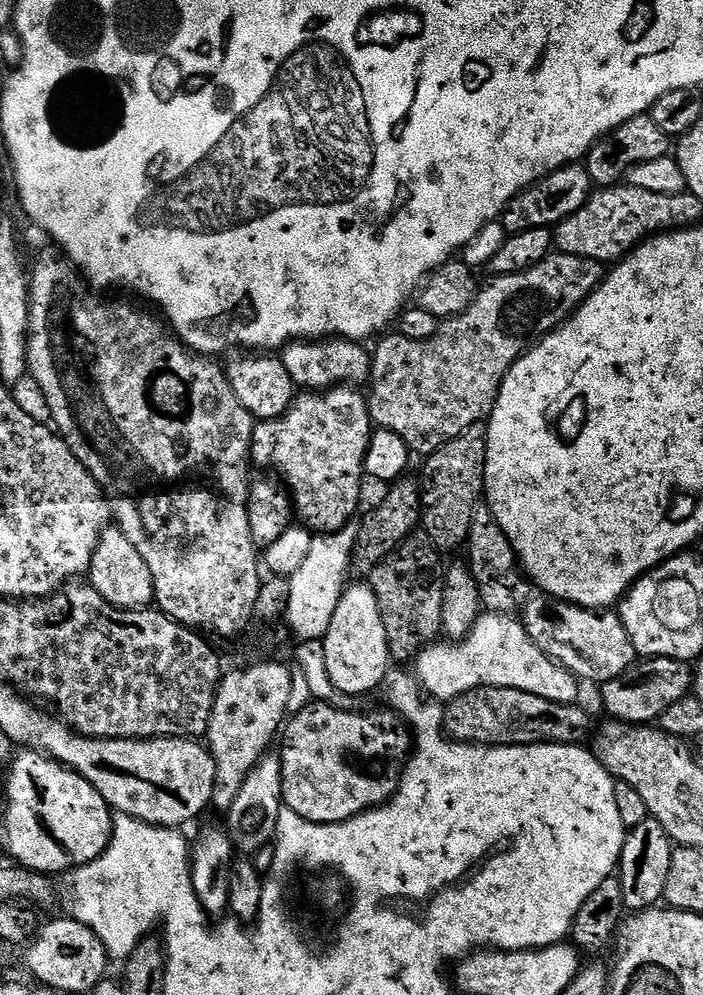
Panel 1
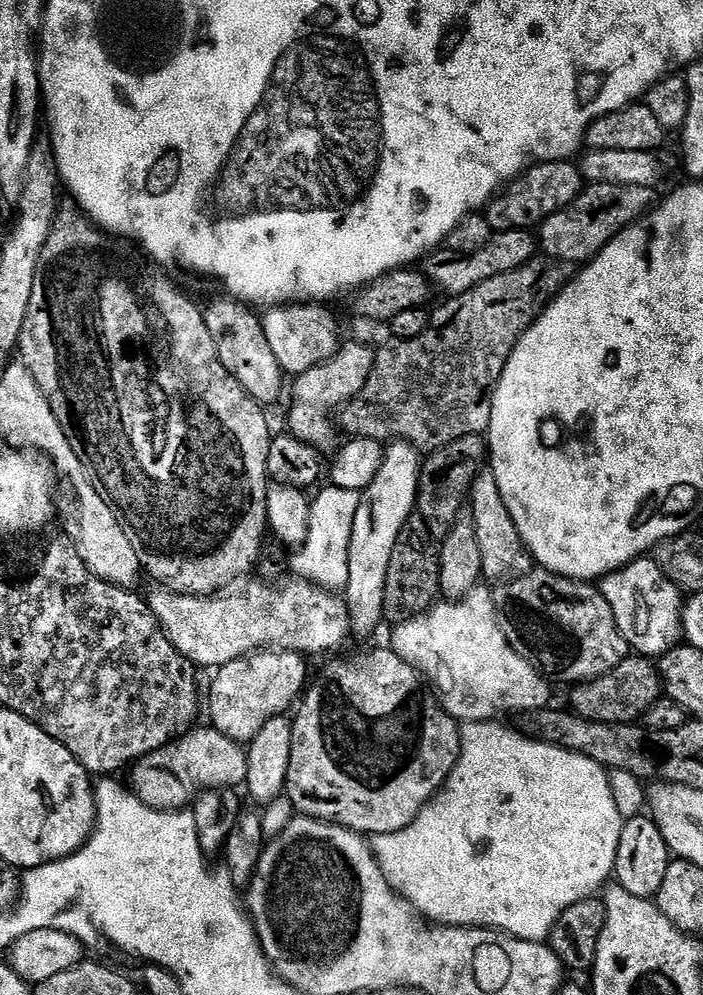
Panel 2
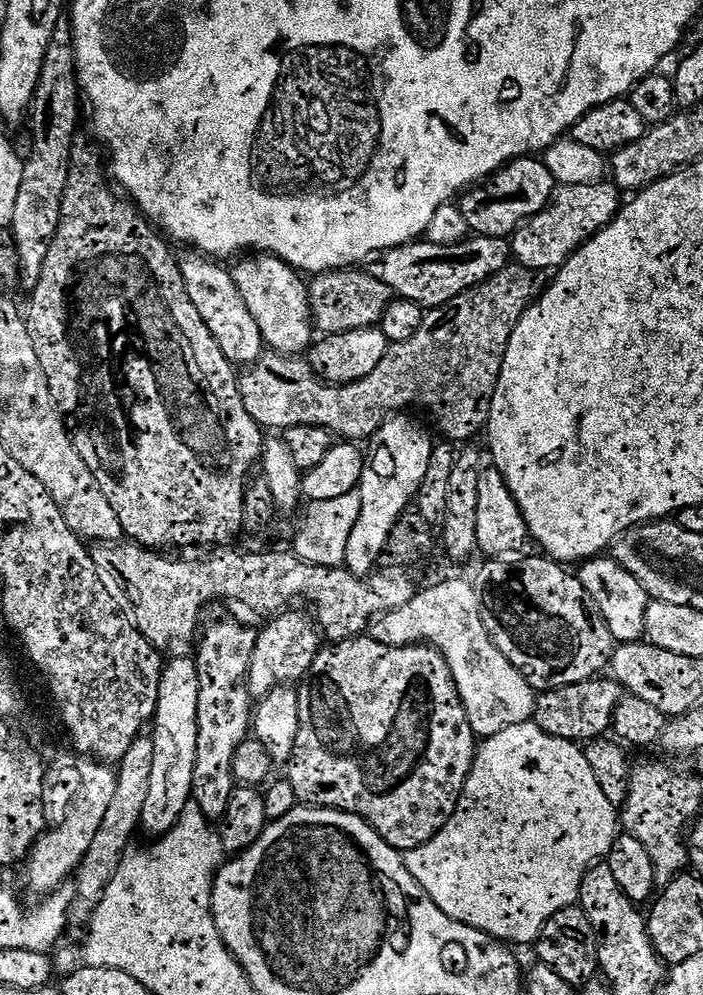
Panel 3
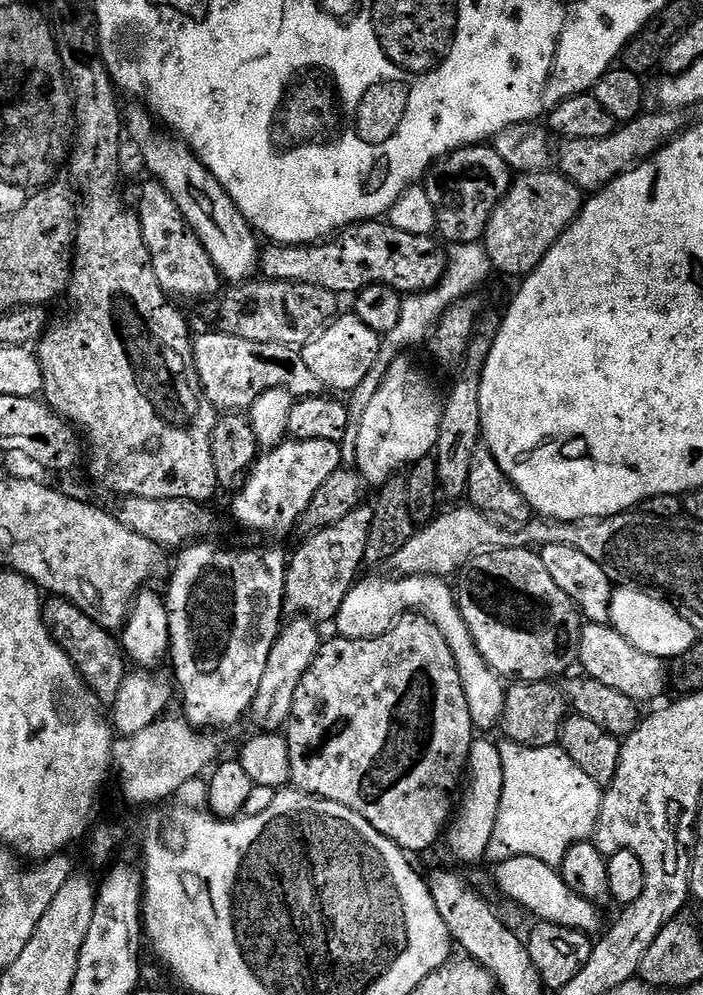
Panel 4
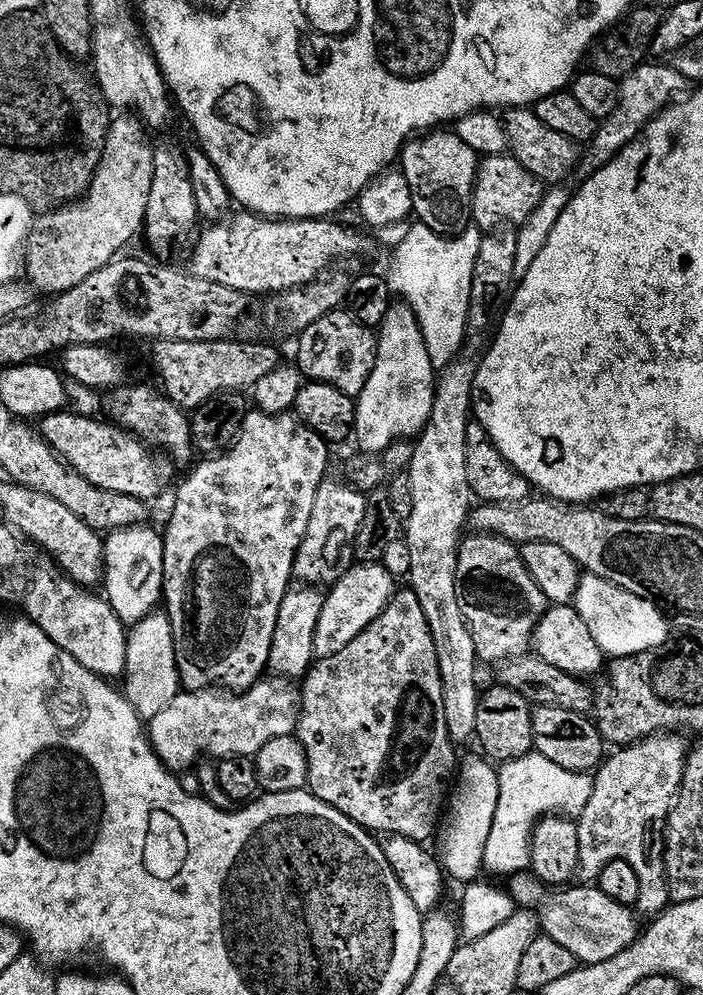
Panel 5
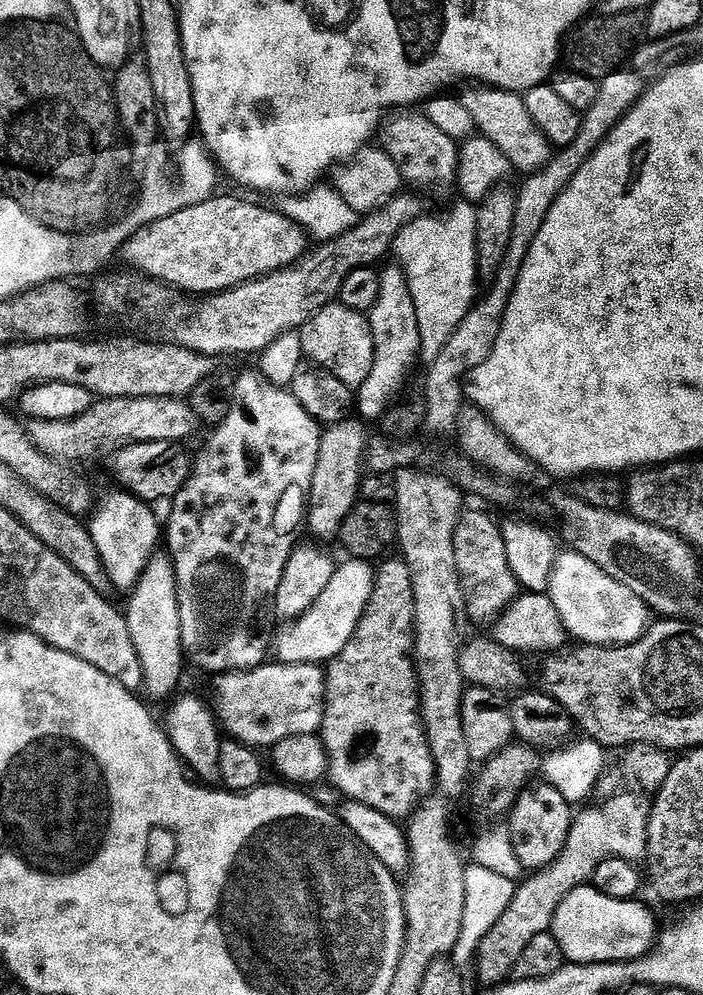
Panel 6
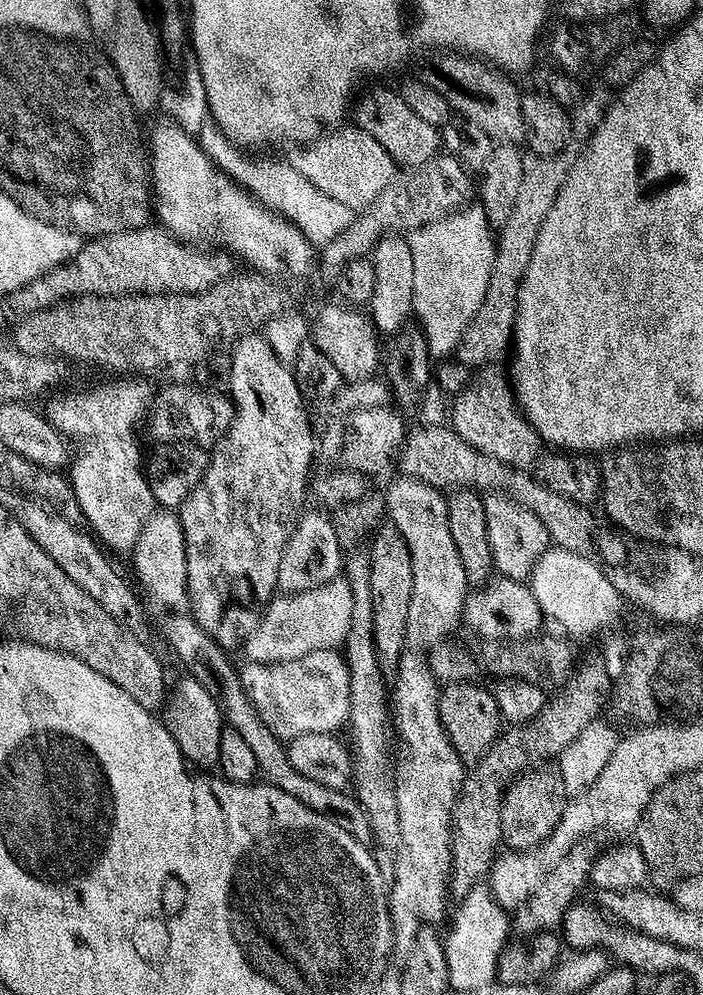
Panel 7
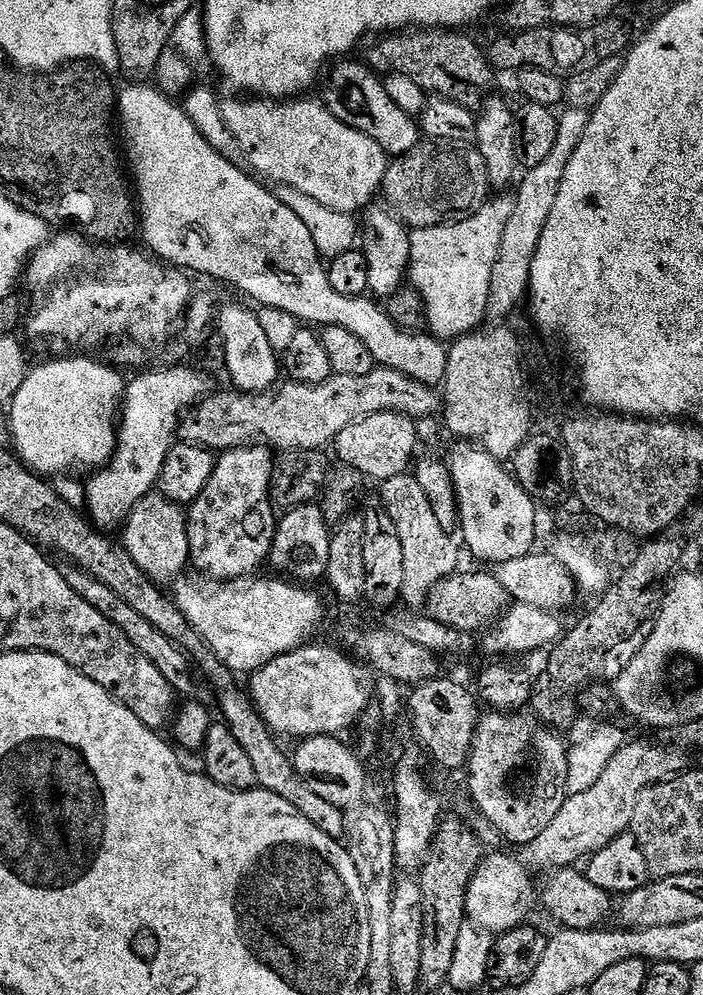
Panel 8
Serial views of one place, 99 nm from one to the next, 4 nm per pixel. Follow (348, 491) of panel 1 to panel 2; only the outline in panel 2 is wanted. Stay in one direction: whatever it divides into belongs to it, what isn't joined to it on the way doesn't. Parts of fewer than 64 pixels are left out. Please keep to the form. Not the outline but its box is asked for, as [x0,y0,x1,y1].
[288,341,376,454]

